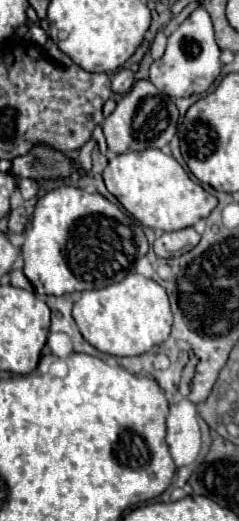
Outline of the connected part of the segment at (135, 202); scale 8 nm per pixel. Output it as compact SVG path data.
M160 149L130 151L110 157L108 167L104 169L104 183L126 211L130 211L144 227L156 231L180 231L184 227L192 227L196 221L208 217L218 205L214 195L194 183L182 165L172 155L164 155Z

